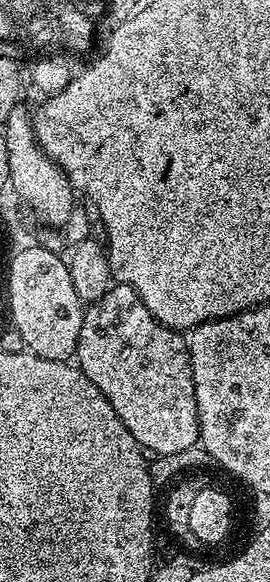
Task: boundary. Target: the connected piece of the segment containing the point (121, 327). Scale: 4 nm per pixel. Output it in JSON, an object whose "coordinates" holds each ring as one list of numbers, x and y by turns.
{"coordinates":[[115,282,100,300,86,305,81,322,81,334,77,338,77,346,73,353,74,363,85,374,85,378,89,378,89,382,93,382,93,386,97,386,97,390,101,390,101,394,105,394,109,406,113,406,113,410,117,410,117,418,121,418,121,422,125,422,129,434,133,434,133,438,139,443,140,448,155,456,181,454,181,450,189,450,199,444,199,415,197,414,197,398,193,390,191,355,187,349,187,340,179,336,182,335,176,329,166,328,161,322,157,322,157,318,153,318,153,314,149,314,149,310,141,302,139,295,128,284]]}

